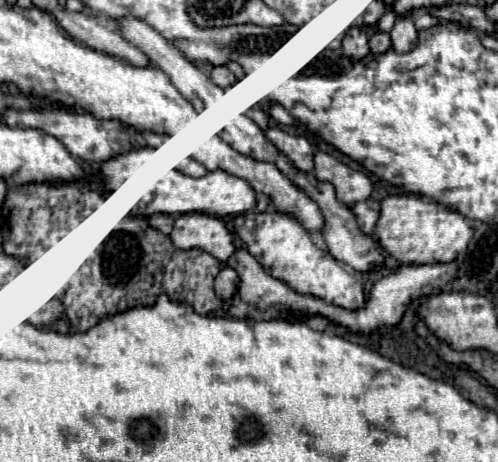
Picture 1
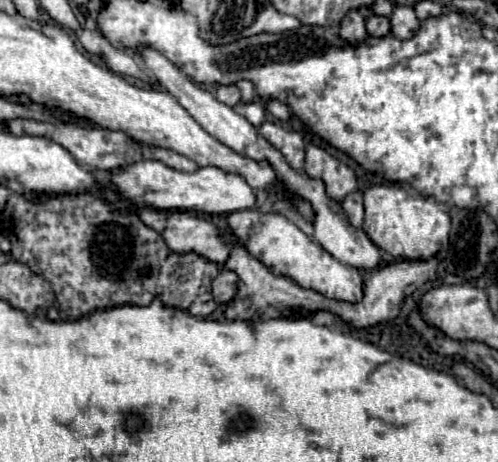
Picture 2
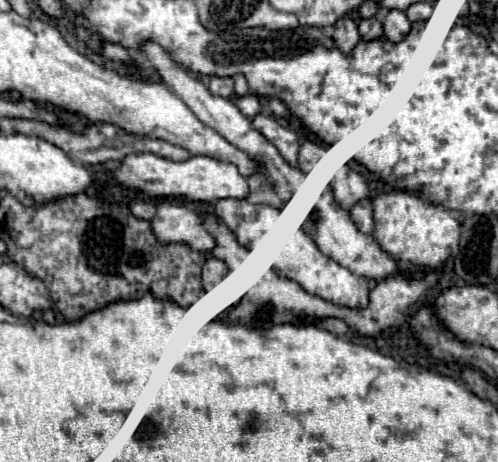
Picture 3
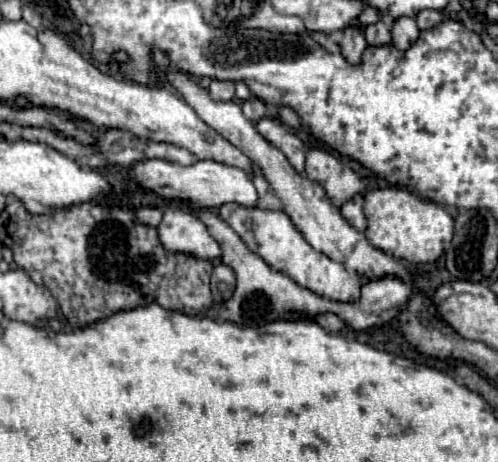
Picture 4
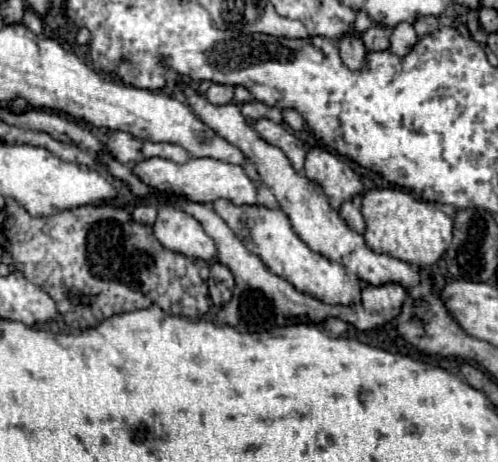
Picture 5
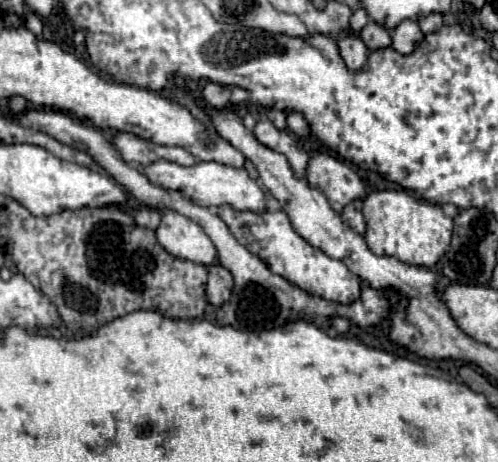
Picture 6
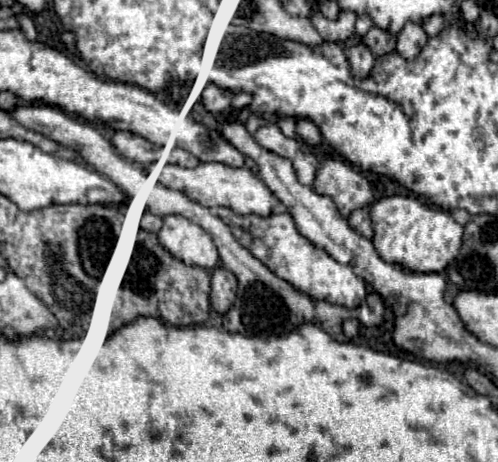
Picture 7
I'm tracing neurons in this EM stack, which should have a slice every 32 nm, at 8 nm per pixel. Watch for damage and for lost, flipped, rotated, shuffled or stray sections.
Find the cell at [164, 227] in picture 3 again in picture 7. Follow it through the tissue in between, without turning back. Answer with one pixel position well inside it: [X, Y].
[184, 240]

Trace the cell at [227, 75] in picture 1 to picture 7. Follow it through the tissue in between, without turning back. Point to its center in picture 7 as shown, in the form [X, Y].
[217, 100]

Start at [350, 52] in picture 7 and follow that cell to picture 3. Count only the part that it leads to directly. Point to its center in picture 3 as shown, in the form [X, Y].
[346, 36]

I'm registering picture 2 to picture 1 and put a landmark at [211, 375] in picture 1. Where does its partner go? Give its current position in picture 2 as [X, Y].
[201, 371]

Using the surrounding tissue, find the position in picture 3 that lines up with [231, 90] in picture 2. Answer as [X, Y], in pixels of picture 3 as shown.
[226, 80]

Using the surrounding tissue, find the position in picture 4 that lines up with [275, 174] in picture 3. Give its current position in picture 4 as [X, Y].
[282, 179]

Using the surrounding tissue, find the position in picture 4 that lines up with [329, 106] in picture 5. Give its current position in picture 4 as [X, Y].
[329, 105]

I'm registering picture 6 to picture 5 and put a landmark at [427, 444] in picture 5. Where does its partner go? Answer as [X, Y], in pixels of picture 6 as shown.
[425, 446]

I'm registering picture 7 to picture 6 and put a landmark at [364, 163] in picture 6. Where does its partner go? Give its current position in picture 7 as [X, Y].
[373, 168]

